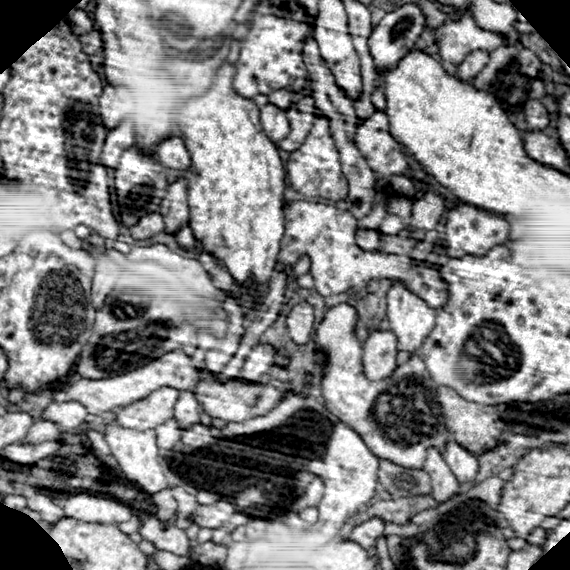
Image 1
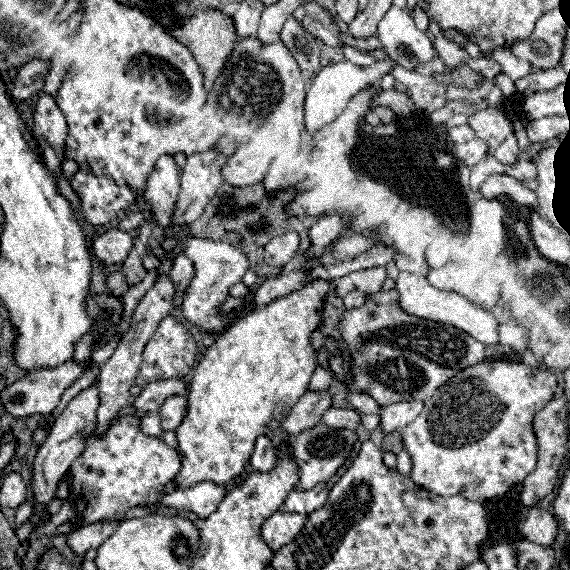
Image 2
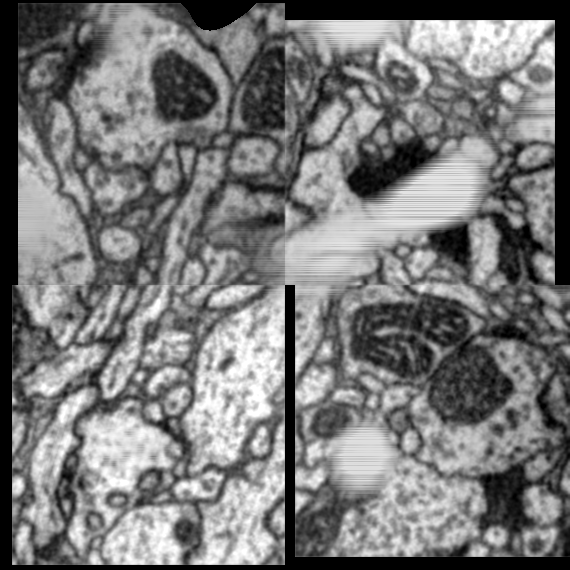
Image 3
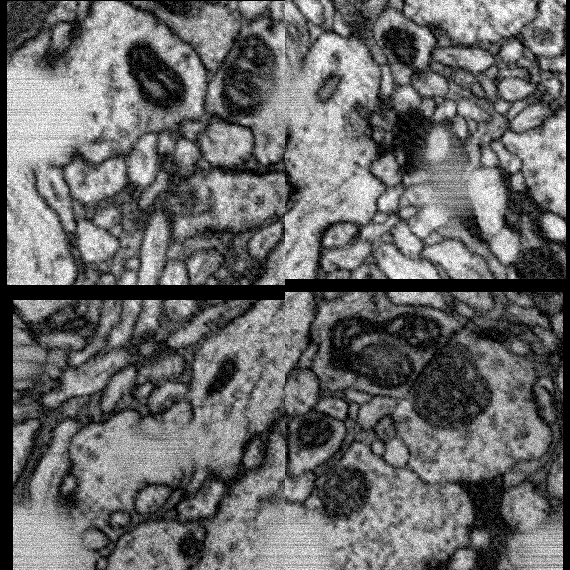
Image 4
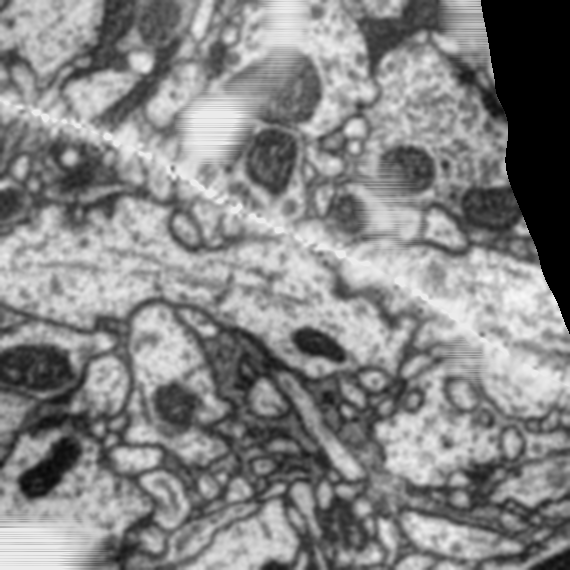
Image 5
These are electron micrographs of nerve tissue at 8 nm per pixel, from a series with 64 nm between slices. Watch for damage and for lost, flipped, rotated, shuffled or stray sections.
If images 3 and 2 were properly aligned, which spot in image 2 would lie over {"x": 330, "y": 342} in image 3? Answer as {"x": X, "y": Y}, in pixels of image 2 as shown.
{"x": 330, "y": 362}

